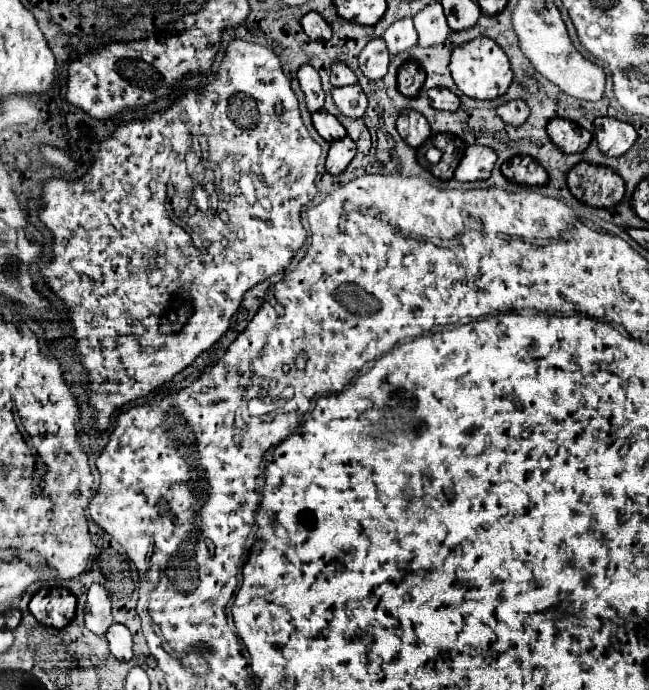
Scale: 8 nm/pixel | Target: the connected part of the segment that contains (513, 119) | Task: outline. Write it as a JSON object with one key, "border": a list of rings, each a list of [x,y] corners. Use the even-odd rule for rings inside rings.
{"border":[[[510,100],[496,108],[498,116],[510,126],[522,126],[528,118],[528,106],[524,100]]]}

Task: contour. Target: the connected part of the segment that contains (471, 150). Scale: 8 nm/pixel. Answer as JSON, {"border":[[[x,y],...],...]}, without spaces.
{"border":[[[468,146],[464,152],[464,158],[460,160],[454,178],[458,182],[478,182],[488,180],[492,166],[496,162],[496,152],[486,146]]]}

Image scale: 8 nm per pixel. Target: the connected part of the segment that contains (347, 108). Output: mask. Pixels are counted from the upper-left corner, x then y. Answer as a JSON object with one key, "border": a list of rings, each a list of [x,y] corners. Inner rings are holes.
{"border":[[[360,84],[354,86],[342,86],[342,88],[332,88],[332,98],[338,110],[348,116],[348,118],[362,118],[366,112],[366,96],[360,88]]]}

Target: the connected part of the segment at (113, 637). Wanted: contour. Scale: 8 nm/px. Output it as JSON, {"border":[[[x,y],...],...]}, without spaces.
{"border":[[[112,624],[106,632],[106,638],[110,642],[110,652],[118,660],[128,662],[132,658],[132,634],[124,624]]]}

